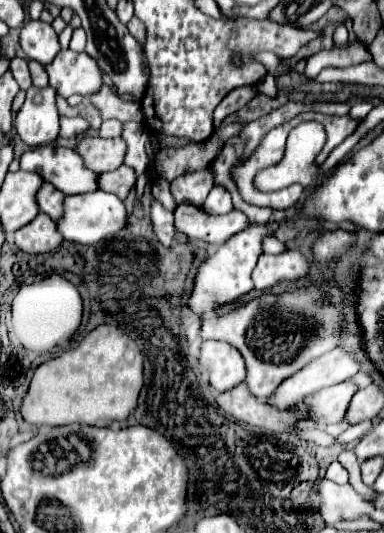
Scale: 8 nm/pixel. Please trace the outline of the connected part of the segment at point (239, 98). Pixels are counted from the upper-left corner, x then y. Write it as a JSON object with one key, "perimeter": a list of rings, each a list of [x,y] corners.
{"perimeter":[[[246,85],[246,87],[236,87],[232,89],[222,101],[220,105],[214,109],[214,127],[220,127],[222,119],[234,111],[238,111],[244,103],[248,103],[254,95],[256,95],[256,87],[254,85]]]}

